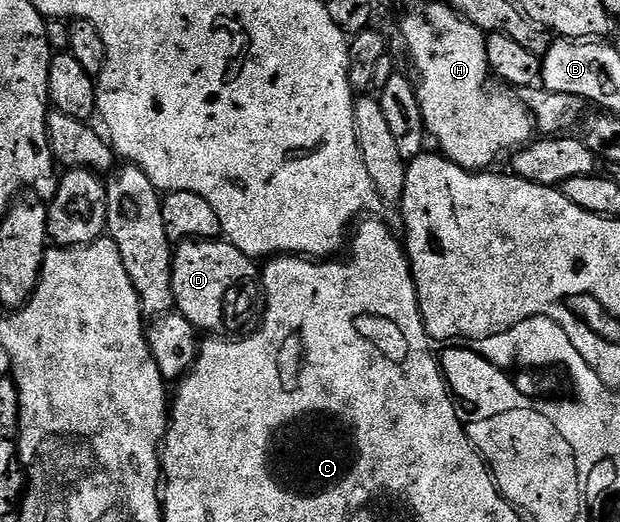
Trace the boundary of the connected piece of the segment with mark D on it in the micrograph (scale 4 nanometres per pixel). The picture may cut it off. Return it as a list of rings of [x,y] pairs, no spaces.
[[[224,239],[182,241],[173,250],[173,304],[176,312],[193,324],[194,329],[205,335],[217,335],[224,327],[229,335],[241,335],[252,330],[259,321],[263,290],[259,280],[259,265],[252,257],[239,251]]]

